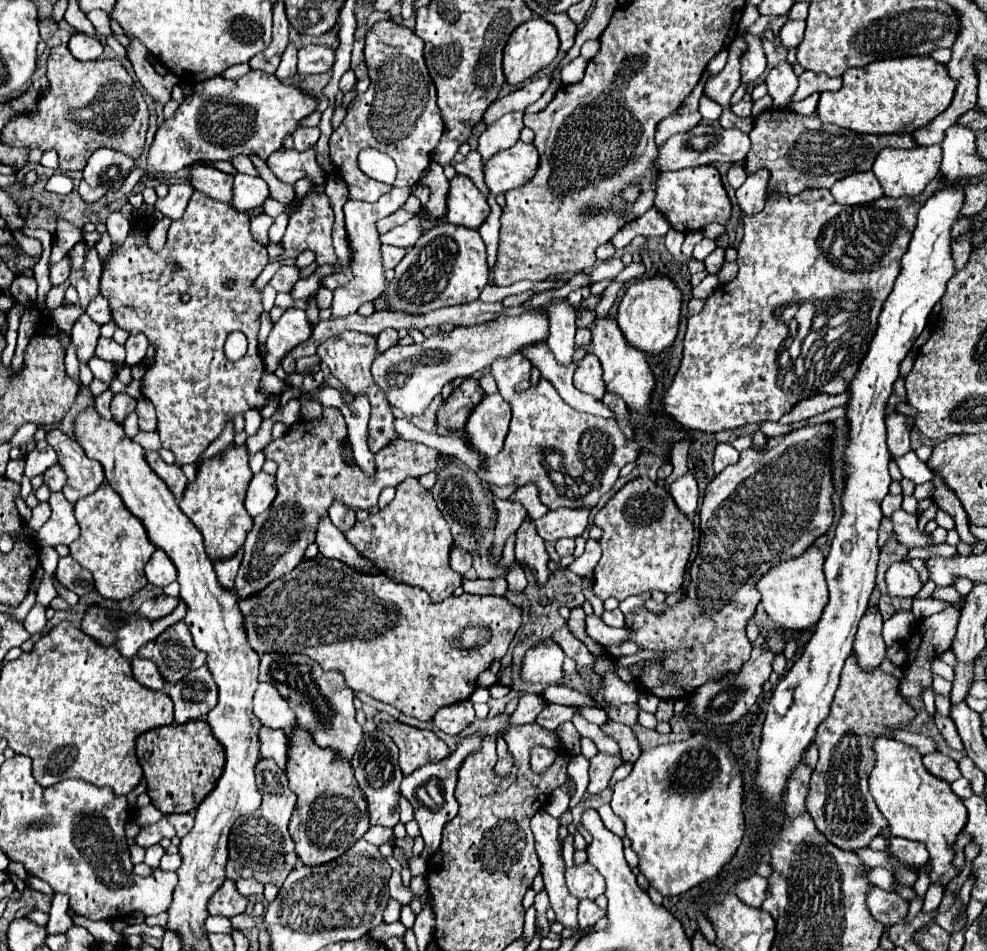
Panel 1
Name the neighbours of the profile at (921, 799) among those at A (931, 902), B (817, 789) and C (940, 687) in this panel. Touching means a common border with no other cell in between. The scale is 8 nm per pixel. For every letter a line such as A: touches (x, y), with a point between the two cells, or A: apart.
A: touches (938, 882)
B: touches (868, 779)
C: apart

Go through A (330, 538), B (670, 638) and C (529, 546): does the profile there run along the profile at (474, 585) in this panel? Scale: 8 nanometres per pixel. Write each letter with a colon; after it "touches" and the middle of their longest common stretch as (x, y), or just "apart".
A: apart
B: apart
C: apart

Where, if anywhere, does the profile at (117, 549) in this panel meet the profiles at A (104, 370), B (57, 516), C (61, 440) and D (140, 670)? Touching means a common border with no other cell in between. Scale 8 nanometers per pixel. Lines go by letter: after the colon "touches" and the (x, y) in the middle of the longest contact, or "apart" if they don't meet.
A: apart
B: touches (77, 525)
C: touches (91, 492)
D: apart

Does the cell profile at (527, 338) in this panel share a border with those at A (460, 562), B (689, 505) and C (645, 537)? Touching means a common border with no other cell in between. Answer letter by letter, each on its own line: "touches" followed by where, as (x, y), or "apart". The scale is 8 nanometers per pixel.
A: apart
B: apart
C: apart

